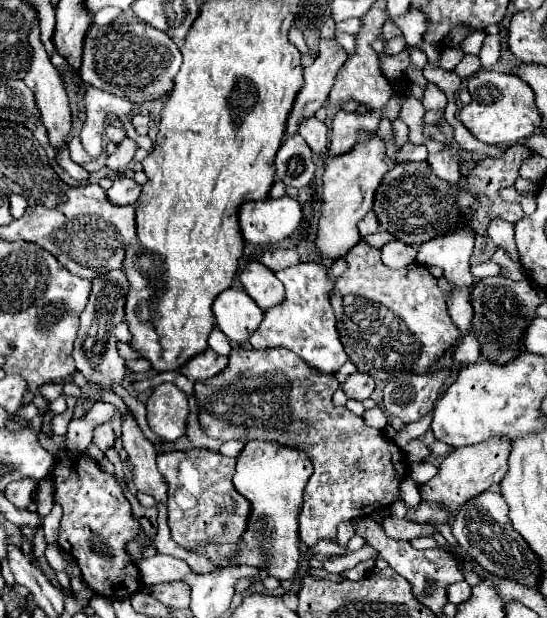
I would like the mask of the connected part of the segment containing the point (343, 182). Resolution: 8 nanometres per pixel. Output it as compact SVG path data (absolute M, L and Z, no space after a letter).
M371 135L365 143L357 143L349 153L331 157L323 173L323 211L319 217L317 247L323 259L341 259L359 241L357 223L371 211L373 197L383 175L393 167L393 161L383 155L385 143L379 135Z

